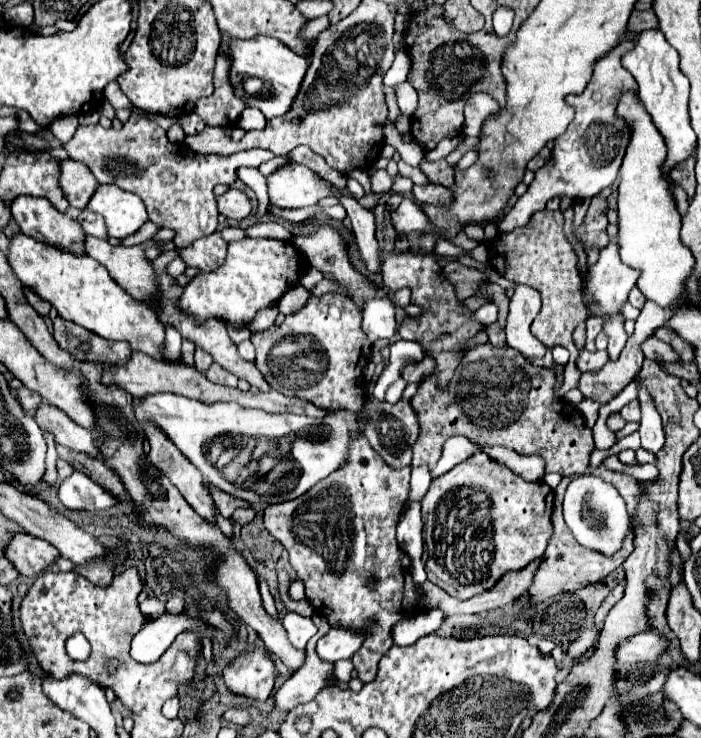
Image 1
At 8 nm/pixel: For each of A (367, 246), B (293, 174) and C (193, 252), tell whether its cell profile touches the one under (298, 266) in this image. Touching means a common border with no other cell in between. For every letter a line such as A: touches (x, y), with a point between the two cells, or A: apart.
A: apart
B: apart
C: touches (221, 264)

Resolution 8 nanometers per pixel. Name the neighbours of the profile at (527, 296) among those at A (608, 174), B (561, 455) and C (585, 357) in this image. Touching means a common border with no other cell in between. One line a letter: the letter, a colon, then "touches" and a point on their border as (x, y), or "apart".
A: apart
B: touches (519, 354)
C: apart

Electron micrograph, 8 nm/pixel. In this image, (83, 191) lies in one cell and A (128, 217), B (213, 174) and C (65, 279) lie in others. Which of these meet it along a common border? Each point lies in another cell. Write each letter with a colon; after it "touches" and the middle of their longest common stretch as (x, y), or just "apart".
A: touches (91, 196)
B: touches (87, 167)
C: apart

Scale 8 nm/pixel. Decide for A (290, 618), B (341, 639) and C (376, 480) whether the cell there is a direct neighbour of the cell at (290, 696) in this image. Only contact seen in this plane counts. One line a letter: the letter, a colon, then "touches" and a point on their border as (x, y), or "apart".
A: touches (314, 634)
B: touches (317, 652)
C: touches (325, 617)

